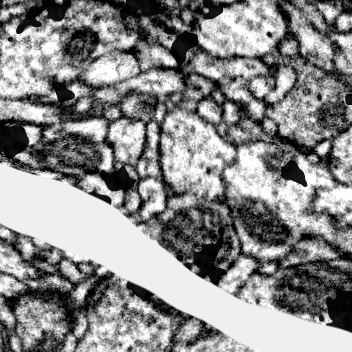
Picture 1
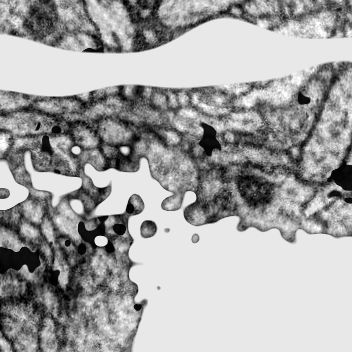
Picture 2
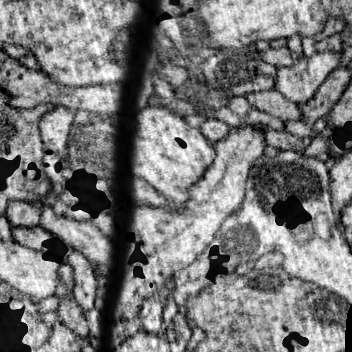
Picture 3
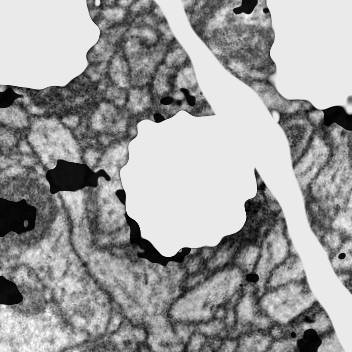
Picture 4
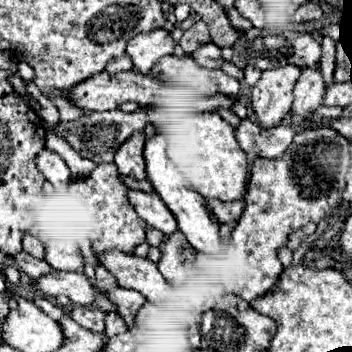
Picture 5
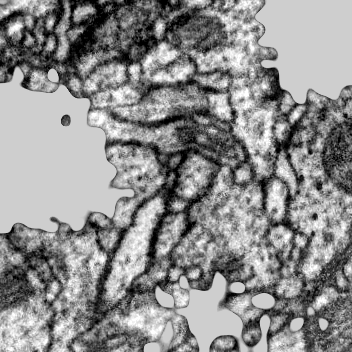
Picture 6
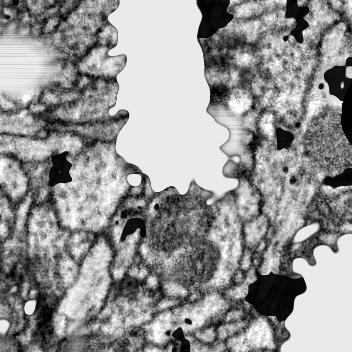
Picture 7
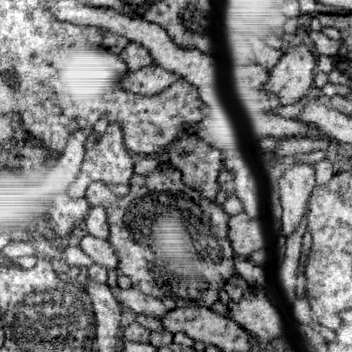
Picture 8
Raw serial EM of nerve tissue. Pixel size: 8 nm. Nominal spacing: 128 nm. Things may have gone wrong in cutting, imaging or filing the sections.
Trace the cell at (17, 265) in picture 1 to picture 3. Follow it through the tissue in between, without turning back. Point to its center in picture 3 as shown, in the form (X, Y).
(81, 235)

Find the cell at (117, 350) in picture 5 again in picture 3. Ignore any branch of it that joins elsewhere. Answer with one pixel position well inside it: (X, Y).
(62, 343)

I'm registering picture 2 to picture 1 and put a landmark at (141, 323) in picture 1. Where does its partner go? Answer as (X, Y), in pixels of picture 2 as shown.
(119, 312)

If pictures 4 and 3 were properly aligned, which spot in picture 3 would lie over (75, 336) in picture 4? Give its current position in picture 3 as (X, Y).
(211, 306)

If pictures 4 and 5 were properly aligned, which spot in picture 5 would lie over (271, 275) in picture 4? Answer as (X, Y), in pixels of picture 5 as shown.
(62, 256)

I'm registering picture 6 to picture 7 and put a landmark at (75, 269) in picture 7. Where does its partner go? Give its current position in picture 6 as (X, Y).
(94, 269)

